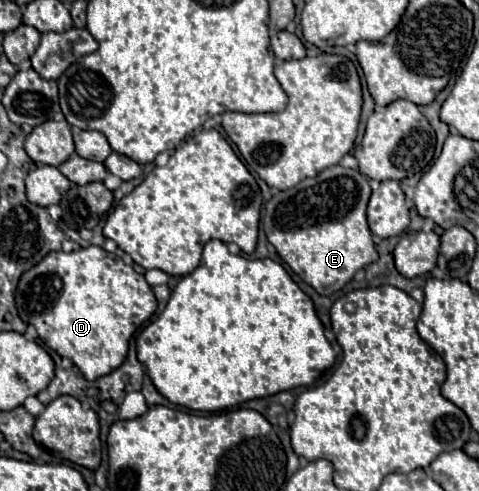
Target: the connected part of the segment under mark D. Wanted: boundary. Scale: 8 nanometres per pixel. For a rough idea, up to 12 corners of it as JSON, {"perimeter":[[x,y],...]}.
{"perimeter":[[102,247],[52,251],[16,289],[24,323],[92,381],[156,311]]}

